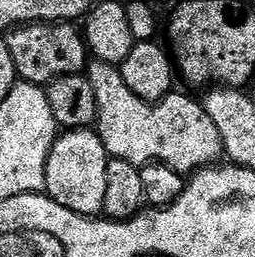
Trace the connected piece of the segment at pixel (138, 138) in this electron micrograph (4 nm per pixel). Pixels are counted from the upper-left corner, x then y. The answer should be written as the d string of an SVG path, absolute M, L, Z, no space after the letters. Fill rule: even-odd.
M92 60L85 70L85 76L93 83L93 91L97 91L97 132L108 158L125 159L125 163L140 167L158 163L173 167L173 171L178 173L194 175L201 169L214 166L224 156L221 135L217 135L217 126L212 121L200 119L196 125L191 121L179 122L179 117L204 116L203 106L198 100L194 101L193 98L179 93L180 91L173 91L165 99L154 103L137 99L137 95L133 95L133 91L125 87L118 68L104 61Z

